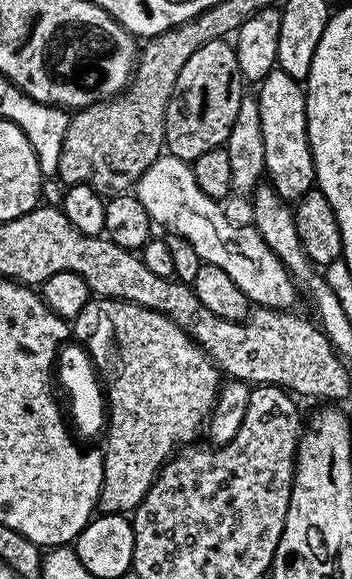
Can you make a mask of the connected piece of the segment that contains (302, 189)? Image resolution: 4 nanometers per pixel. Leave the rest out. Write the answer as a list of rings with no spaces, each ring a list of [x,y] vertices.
[[[276,67],[259,82],[259,89],[261,93],[256,94],[256,99],[262,125],[264,176],[284,201],[296,203],[307,190],[314,188],[317,180],[309,150],[305,91],[302,82]]]

